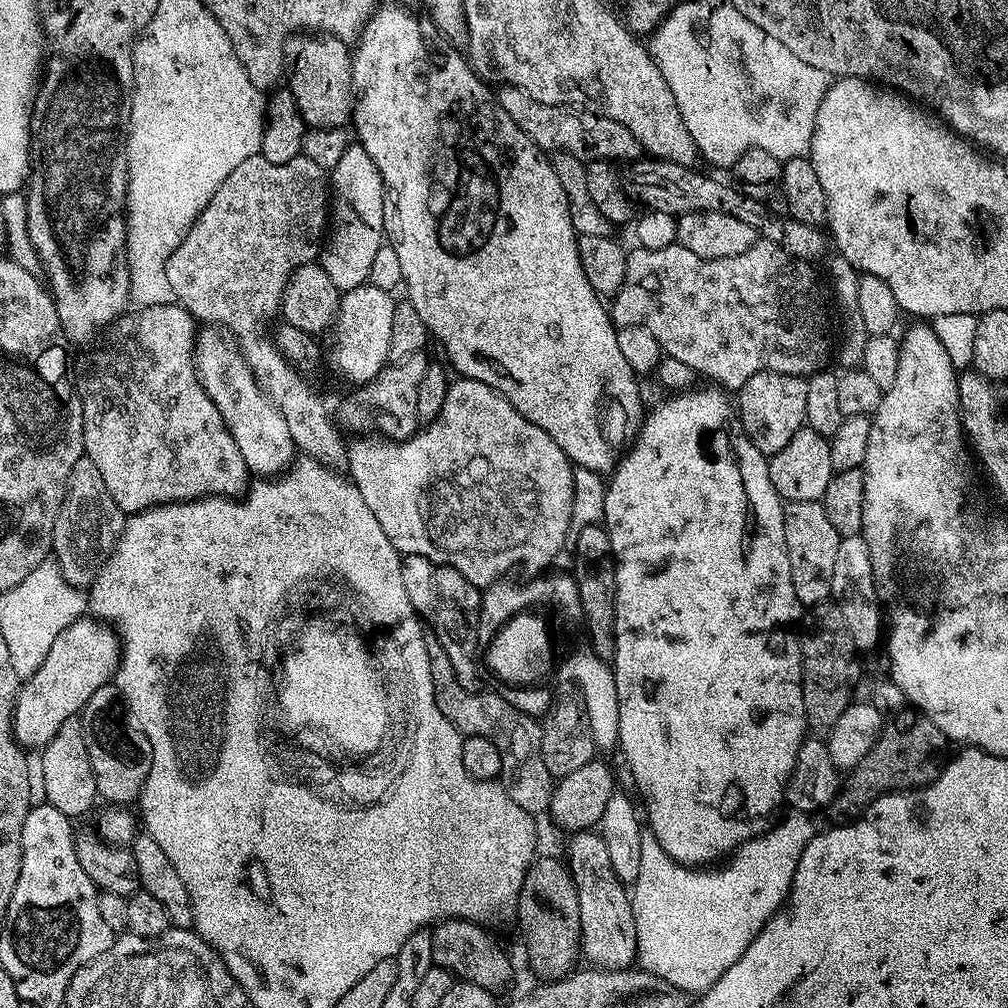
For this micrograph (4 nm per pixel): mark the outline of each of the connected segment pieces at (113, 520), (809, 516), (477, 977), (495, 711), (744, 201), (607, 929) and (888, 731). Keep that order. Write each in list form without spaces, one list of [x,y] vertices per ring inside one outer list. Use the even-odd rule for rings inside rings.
[[[81,456],[78,462],[74,462],[74,470],[70,470],[64,501],[52,531],[52,552],[61,564],[65,584],[84,590],[96,581],[96,575],[115,549],[125,519],[126,514],[118,502],[110,498],[110,490],[106,490],[98,466],[94,466],[88,456]]]
[[[818,500],[791,501],[784,509],[786,530],[786,554],[790,558],[790,578],[794,582],[794,594],[801,606],[825,603],[832,595],[834,562],[837,562],[838,546],[842,537],[826,518],[823,503]]]
[[[442,920],[431,929],[434,950],[432,962],[435,967],[445,968],[453,977],[485,988],[490,993],[500,991],[512,980],[512,964],[508,956],[492,941],[492,936],[474,920]]]
[[[425,635],[426,654],[430,654],[430,678],[434,678],[434,698],[438,702],[438,710],[450,718],[452,725],[464,736],[481,736],[490,738],[494,746],[498,746],[498,754],[502,754],[502,770],[498,777],[506,794],[522,806],[522,810],[533,814],[548,812],[552,801],[554,778],[550,770],[546,770],[546,762],[542,762],[542,724],[537,717],[518,710],[499,691],[467,692],[456,681],[454,666],[450,666],[450,658],[446,650],[442,650],[442,642],[434,635]]]
[[[641,158],[625,163],[622,168],[622,187],[637,205],[645,204],[645,209],[674,217],[684,216],[688,212],[717,212],[730,214],[730,218],[738,218],[738,222],[746,222],[756,231],[757,237],[774,242],[782,246],[791,256],[800,260],[816,262],[824,252],[824,247],[829,247],[830,240],[827,235],[820,233],[821,229],[814,224],[798,222],[793,216],[779,216],[768,208],[763,200],[755,200],[738,189],[731,183],[715,180],[704,172],[696,172],[695,167],[687,168],[669,160],[655,158]]]
[[[583,830],[567,837],[568,856],[566,863],[580,903],[580,934],[582,956],[589,965],[605,970],[630,968],[637,963],[636,924],[632,913],[629,889],[614,874],[610,866],[610,854],[606,842],[602,842],[599,831]]]
[[[900,710],[895,713],[890,722],[885,723],[884,728],[873,748],[860,762],[856,768],[852,769],[843,777],[842,787],[832,799],[830,813],[832,812],[833,821],[851,822],[857,818],[863,817],[864,812],[877,798],[883,796],[885,792],[895,792],[897,790],[911,790],[913,788],[923,788],[926,784],[933,784],[944,771],[946,755],[944,756],[944,747],[950,744],[948,737],[930,722],[930,718],[919,710]]]

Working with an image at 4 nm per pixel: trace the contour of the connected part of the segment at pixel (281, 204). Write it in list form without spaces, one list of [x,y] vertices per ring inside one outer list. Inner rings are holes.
[[[301,154],[298,158],[294,158],[290,162],[286,162],[285,164],[275,164],[274,162],[266,162],[266,158],[262,155],[254,155],[250,158],[246,158],[246,162],[242,162],[242,166],[237,166],[236,169],[226,178],[226,182],[222,182],[222,186],[218,186],[218,190],[214,194],[214,198],[210,198],[210,202],[207,204],[206,207],[202,210],[202,214],[196,219],[195,224],[193,224],[191,230],[189,230],[186,235],[184,235],[184,241],[182,241],[179,246],[176,247],[174,250],[174,254],[170,254],[170,258],[166,264],[166,278],[170,278],[170,287],[174,289],[174,294],[176,295],[176,303],[180,305],[180,307],[186,309],[190,315],[193,316],[197,321],[203,322],[205,325],[208,326],[219,326],[221,329],[227,330],[232,339],[235,340],[237,346],[240,347],[240,352],[246,358],[246,362],[250,366],[250,370],[254,374],[254,378],[259,382],[260,389],[264,392],[268,393],[268,397],[272,399],[274,402],[274,406],[278,410],[278,414],[282,414],[282,418],[286,421],[286,427],[290,429],[290,438],[294,438],[294,442],[296,443],[297,449],[303,455],[312,457],[313,460],[319,460],[321,464],[327,466],[327,468],[334,468],[337,470],[344,470],[348,467],[348,446],[345,440],[345,437],[340,437],[341,429],[338,427],[337,421],[334,419],[334,408],[328,405],[328,400],[326,397],[323,396],[322,393],[319,392],[318,389],[315,388],[314,385],[311,384],[309,377],[305,375],[305,373],[300,372],[299,369],[296,368],[296,365],[292,363],[291,360],[284,354],[279,344],[276,343],[275,339],[270,335],[270,328],[268,332],[268,323],[271,322],[272,319],[279,317],[280,313],[280,304],[284,298],[284,291],[286,290],[286,286],[288,285],[288,280],[290,277],[300,269],[304,264],[311,264],[313,261],[317,259],[321,255],[322,252],[322,245],[325,243],[326,240],[326,229],[329,227],[330,224],[330,180],[329,177],[326,175],[325,169],[320,168],[314,162],[310,162],[310,158],[306,158],[304,155]]]

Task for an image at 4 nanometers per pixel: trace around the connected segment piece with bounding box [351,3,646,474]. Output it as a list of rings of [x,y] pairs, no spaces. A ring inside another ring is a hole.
[[[381,3],[360,31],[360,39],[351,53],[354,93],[351,123],[356,124],[355,139],[364,147],[366,154],[374,158],[378,174],[382,174],[384,231],[387,243],[398,254],[399,265],[402,266],[402,284],[405,289],[408,287],[406,299],[412,303],[414,310],[418,310],[418,318],[422,318],[434,340],[436,336],[437,342],[448,355],[447,363],[453,369],[456,367],[461,377],[486,382],[486,386],[505,396],[514,410],[522,414],[522,418],[546,430],[546,434],[550,434],[550,438],[562,446],[576,468],[611,474],[620,463],[622,453],[639,436],[646,407],[640,397],[640,384],[636,381],[639,380],[638,374],[630,362],[626,362],[626,354],[622,354],[618,346],[617,327],[612,323],[611,311],[592,289],[582,270],[582,258],[578,256],[578,233],[570,222],[570,208],[566,202],[566,192],[562,190],[562,182],[558,182],[558,174],[554,174],[554,166],[544,149],[538,147],[512,121],[510,114],[506,114],[506,110],[502,110],[495,99],[488,100],[484,93],[485,81],[476,75],[461,49],[451,44],[436,29],[432,20],[420,16],[415,16],[400,4]]]

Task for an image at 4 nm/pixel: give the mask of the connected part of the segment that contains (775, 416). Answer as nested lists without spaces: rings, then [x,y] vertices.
[[[759,372],[746,382],[746,386],[739,388],[740,424],[744,427],[744,432],[750,438],[750,442],[754,442],[754,446],[758,446],[758,450],[762,450],[764,456],[770,458],[774,454],[778,454],[778,450],[782,450],[782,446],[786,446],[786,442],[790,442],[790,438],[794,438],[794,434],[798,434],[798,430],[805,427],[807,385],[807,379],[802,376],[787,376],[781,372]]]

